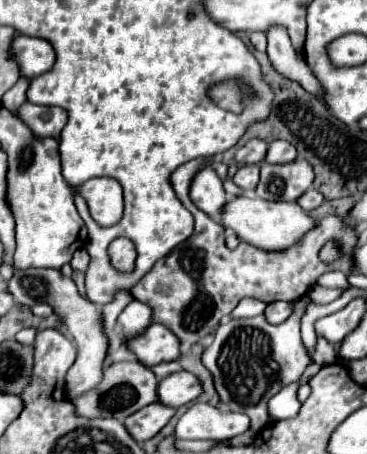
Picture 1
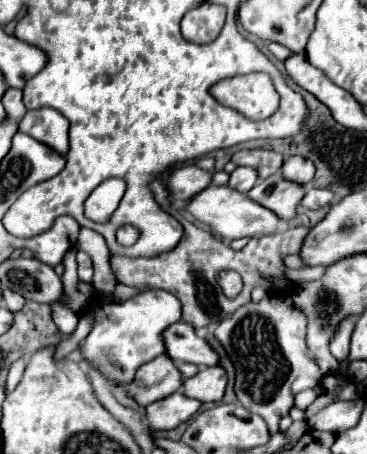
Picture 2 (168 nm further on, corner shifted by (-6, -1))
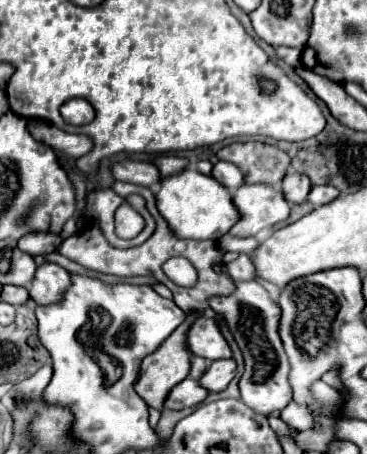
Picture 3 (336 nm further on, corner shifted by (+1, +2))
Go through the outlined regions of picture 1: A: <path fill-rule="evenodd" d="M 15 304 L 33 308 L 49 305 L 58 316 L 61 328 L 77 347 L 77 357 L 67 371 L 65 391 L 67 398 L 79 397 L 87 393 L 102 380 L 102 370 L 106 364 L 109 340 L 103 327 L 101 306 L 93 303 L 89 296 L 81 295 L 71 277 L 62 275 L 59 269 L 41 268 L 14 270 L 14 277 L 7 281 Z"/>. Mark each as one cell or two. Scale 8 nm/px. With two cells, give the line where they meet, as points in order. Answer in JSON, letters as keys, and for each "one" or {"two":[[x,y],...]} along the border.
{"A":"one"}

